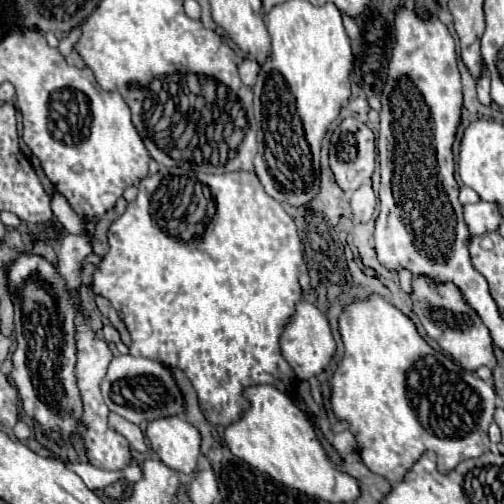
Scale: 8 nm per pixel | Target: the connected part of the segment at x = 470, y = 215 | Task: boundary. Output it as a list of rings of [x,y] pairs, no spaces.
[[[483,200],[477,204],[465,204],[463,216],[465,216],[465,224],[473,236],[497,230],[497,226],[503,220],[497,206],[491,202],[483,202]]]

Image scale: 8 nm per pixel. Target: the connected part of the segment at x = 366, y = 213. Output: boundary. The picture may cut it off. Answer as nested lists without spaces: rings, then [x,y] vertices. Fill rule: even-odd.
[[[363,184],[359,190],[353,192],[351,196],[351,210],[361,222],[369,222],[377,206],[377,196],[371,188],[371,184]]]

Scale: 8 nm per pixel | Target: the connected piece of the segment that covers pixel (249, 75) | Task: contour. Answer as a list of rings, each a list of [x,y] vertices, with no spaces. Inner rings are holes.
[[[243,60],[243,64],[239,66],[239,74],[241,74],[241,82],[245,86],[253,86],[255,80],[257,80],[257,74],[259,74],[259,64],[255,60]]]

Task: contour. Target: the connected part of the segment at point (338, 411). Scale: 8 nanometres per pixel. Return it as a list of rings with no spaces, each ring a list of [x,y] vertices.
[[[371,294],[367,300],[345,304],[339,316],[339,334],[345,354],[331,378],[331,410],[337,420],[349,422],[349,430],[357,440],[357,452],[371,472],[397,484],[425,450],[437,454],[441,472],[449,472],[461,460],[489,450],[487,428],[493,422],[497,400],[493,386],[485,384],[475,372],[467,372],[451,362],[443,352],[431,348],[417,332],[413,320],[389,300]]]

